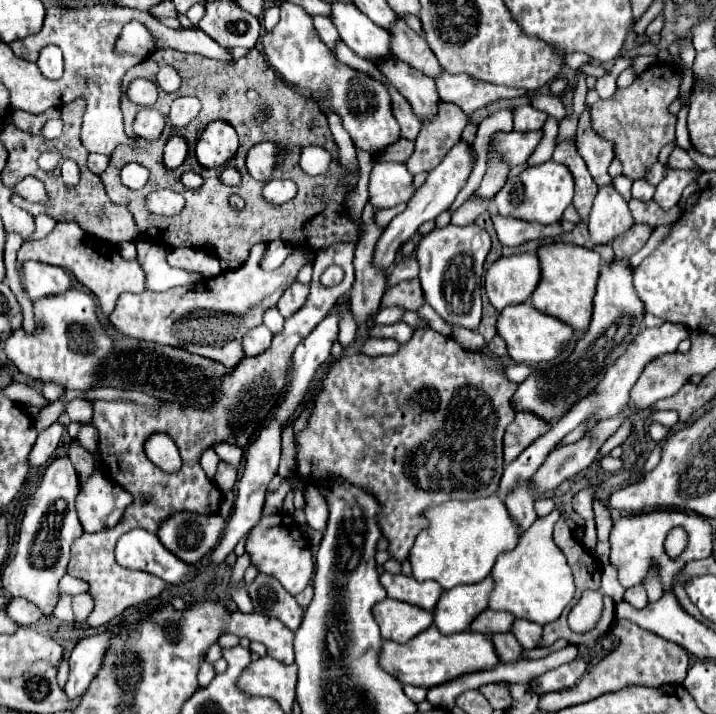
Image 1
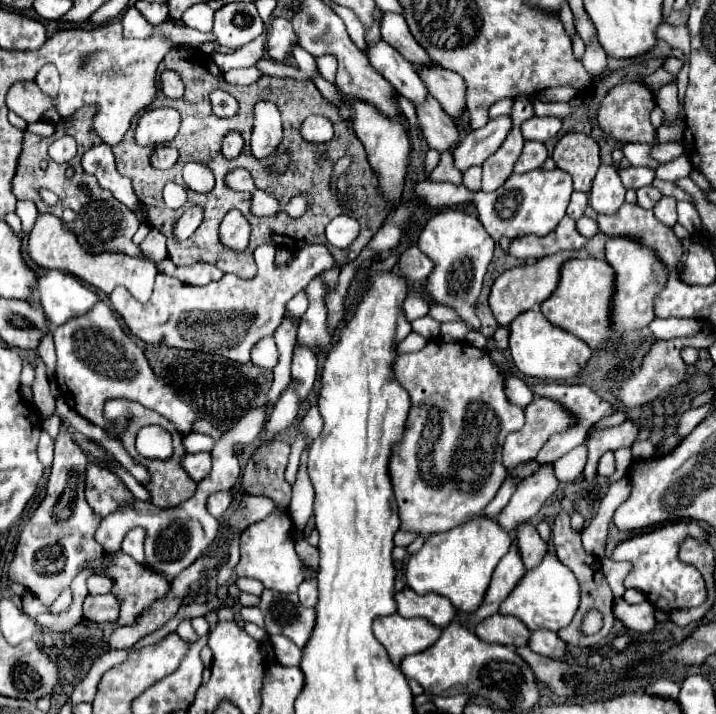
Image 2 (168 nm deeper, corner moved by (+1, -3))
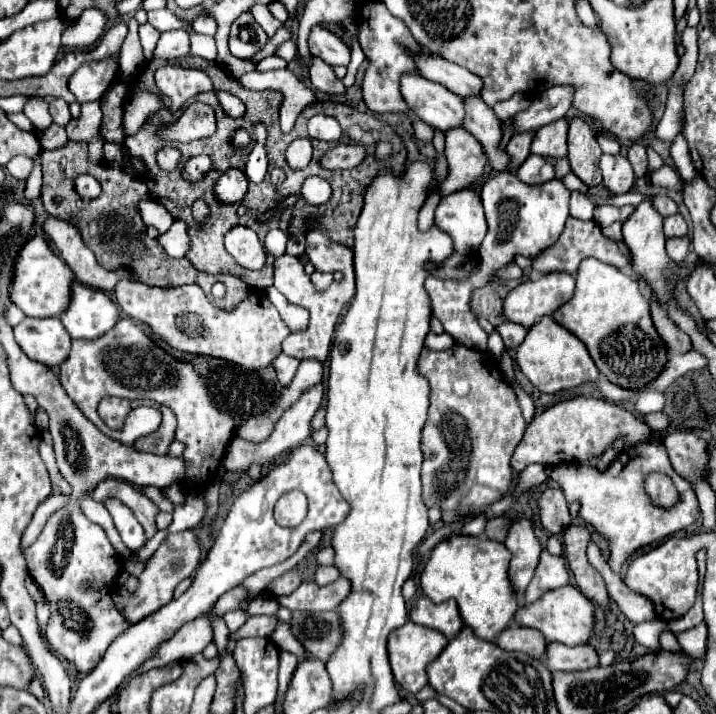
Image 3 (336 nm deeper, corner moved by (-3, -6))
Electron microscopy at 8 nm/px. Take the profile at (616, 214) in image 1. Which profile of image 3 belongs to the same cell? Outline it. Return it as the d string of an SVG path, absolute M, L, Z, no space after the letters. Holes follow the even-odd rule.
M603 154L599 160L599 170L603 174L603 184L609 190L609 194L625 194L635 182L633 168L629 160L621 154Z

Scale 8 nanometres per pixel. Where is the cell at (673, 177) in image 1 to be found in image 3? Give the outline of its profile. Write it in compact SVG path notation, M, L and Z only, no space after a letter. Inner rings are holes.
M681 214L665 218L665 238L681 238L687 236L687 222Z

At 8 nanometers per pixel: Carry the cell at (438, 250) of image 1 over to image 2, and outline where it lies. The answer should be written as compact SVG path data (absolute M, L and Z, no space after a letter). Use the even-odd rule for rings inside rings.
M461 209L439 211L423 227L417 247L433 261L433 271L425 283L425 291L431 297L431 301L449 305L453 311L457 311L461 321L465 321L473 329L479 329L475 305L495 247L491 235L479 223L479 217Z

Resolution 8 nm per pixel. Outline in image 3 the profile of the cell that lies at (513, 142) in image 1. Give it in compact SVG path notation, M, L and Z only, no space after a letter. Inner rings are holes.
M529 154L529 158L523 162L523 166L515 174L525 184L545 184L555 178L553 164L547 162L545 158L539 158L537 154Z

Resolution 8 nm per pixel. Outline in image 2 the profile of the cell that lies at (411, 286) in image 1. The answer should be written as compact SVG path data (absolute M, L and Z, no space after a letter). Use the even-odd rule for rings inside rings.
M429 303L429 317L433 317L433 319L439 321L439 323L457 321L457 319L459 319L459 317L455 315L455 311L451 311L449 307L439 307L437 303Z

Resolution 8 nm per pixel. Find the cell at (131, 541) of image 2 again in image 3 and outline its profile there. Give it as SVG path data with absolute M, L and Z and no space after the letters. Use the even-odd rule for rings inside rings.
M107 498L103 506L109 510L125 546L129 550L139 550L145 544L145 532L143 532L143 526L137 522L133 510L127 508L123 502L119 502L117 498Z

